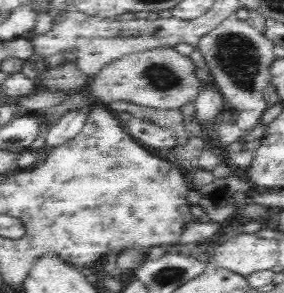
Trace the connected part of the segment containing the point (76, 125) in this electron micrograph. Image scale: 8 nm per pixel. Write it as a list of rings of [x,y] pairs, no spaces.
[[[86,110],[70,111],[63,115],[61,119],[45,128],[44,148],[58,148],[64,143],[71,141],[81,131],[86,119]]]

